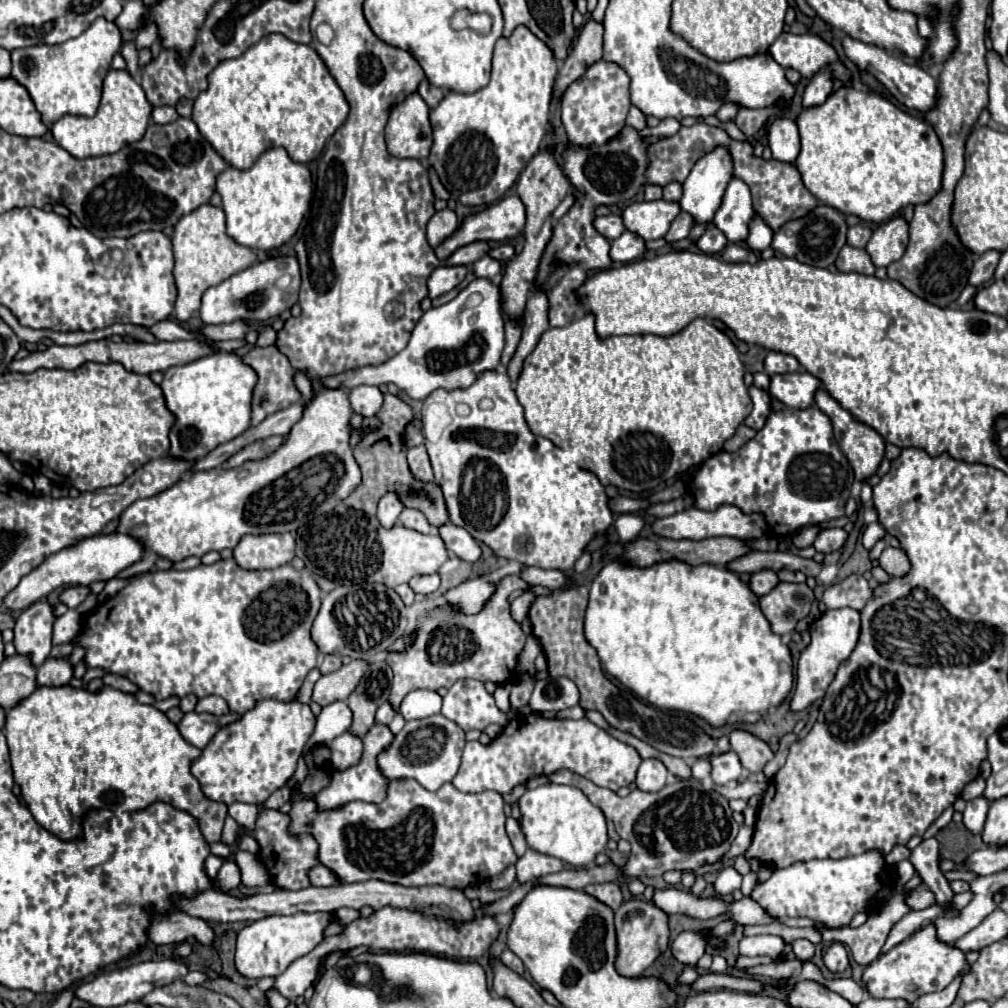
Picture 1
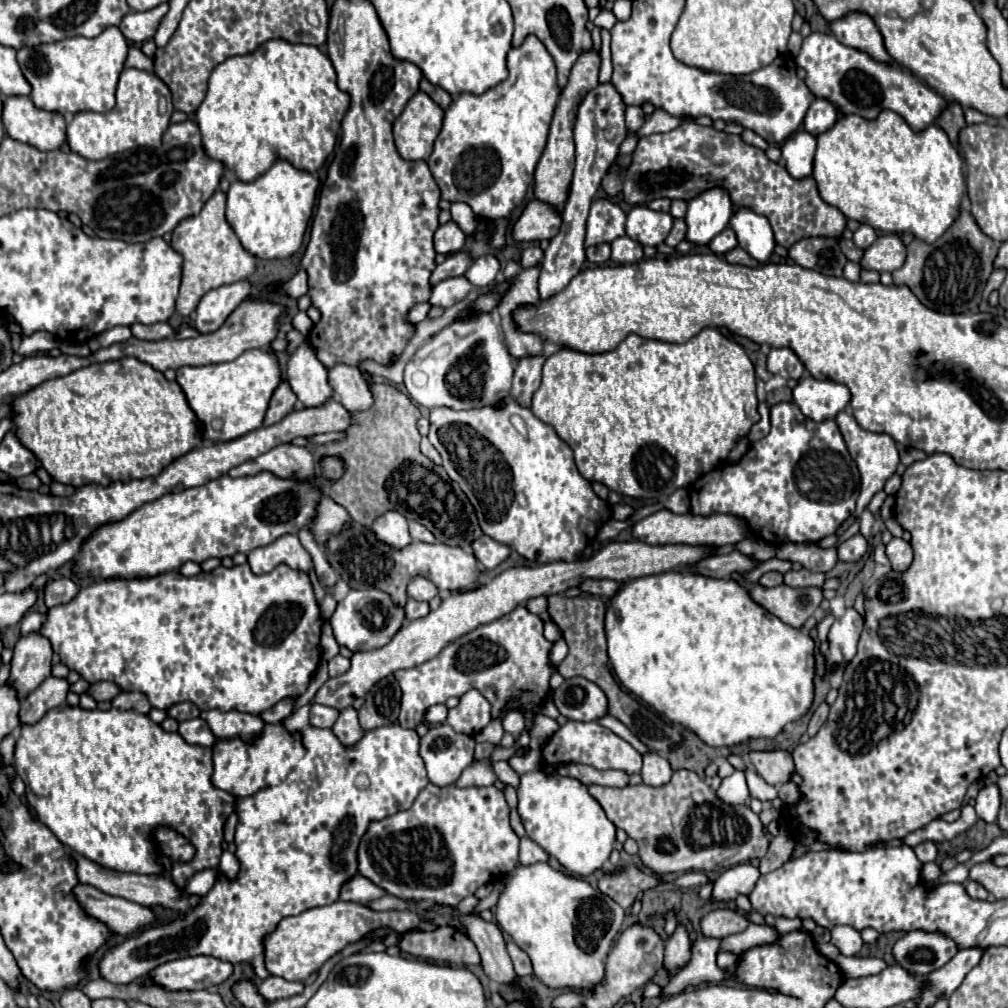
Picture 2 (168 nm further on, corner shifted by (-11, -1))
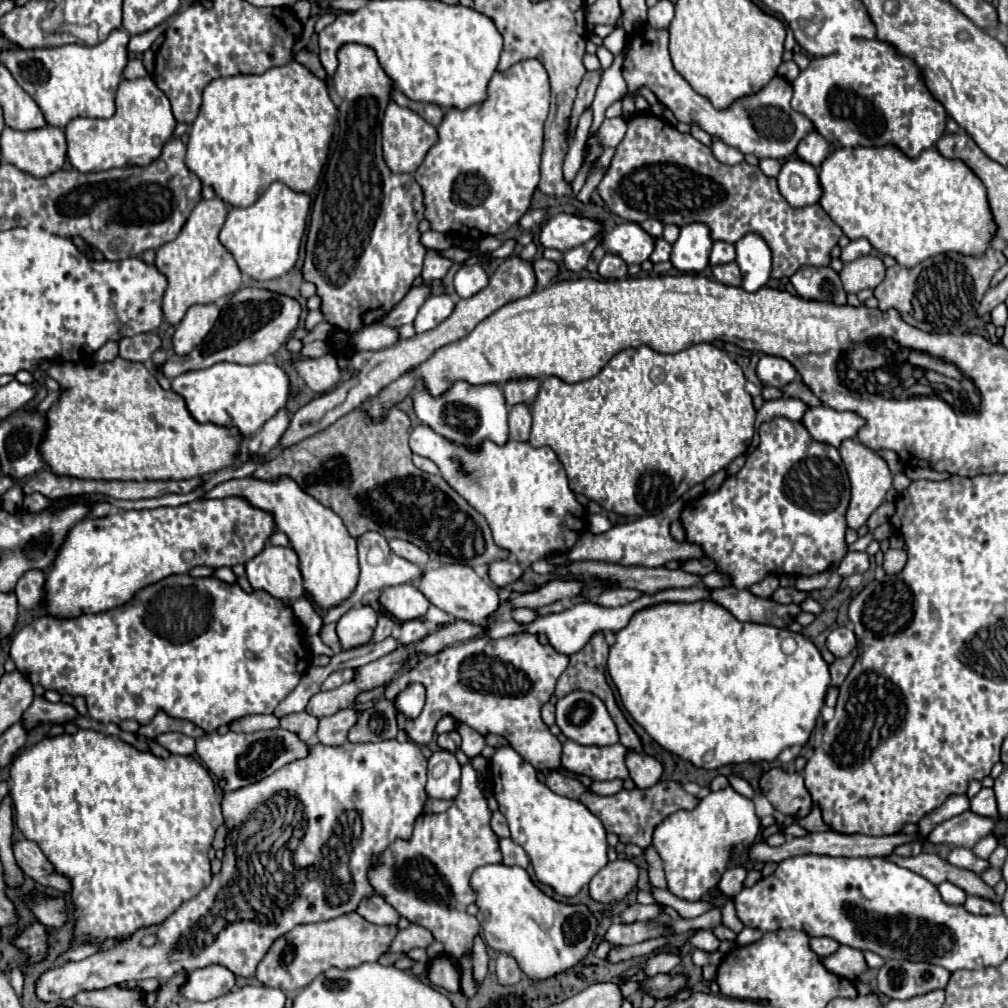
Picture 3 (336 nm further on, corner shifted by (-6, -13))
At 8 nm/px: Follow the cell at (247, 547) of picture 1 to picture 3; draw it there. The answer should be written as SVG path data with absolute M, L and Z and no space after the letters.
M265 545L265 549L245 563L247 579L253 589L267 591L275 599L293 603L303 593L299 559L291 547Z

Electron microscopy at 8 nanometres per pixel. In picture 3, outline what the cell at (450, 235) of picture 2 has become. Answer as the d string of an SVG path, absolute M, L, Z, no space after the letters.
M427 251L425 255L425 265L423 265L423 281L425 283L431 283L431 281L439 281L441 277L445 277L445 273L449 271L453 263L445 257L441 257L437 251Z

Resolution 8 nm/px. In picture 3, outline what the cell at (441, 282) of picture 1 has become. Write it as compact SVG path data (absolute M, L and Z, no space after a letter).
M445 293L429 297L421 305L421 309L419 309L419 313L413 321L415 333L425 333L425 331L437 327L441 321L445 321L451 315L453 309L455 309L455 299L453 297L449 297Z

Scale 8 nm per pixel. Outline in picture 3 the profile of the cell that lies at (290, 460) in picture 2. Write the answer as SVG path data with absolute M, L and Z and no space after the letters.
M253 477L233 479L213 487L201 499L225 499L225 497L247 499L253 507L267 511L275 519L275 527L287 535L289 545L295 549L299 557L303 585L315 607L329 611L353 595L359 581L355 539L347 533L339 515L323 507L311 495L307 495L293 479L289 477L281 477L277 481L257 481Z

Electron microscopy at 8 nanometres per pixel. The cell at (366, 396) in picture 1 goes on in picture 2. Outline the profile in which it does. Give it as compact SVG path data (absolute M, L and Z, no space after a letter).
M336 365L328 369L328 381L336 399L342 401L348 411L368 411L368 407L372 407L370 385L362 379L358 367Z

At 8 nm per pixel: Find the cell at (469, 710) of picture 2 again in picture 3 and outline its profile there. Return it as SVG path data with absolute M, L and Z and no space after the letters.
M449 731L449 733L443 733L437 737L437 745L447 751L457 751L461 745L461 737L457 731Z

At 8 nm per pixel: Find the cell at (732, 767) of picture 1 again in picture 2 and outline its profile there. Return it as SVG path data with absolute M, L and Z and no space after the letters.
M734 771L730 777L722 779L720 789L716 791L716 795L730 805L742 805L748 797L748 787L746 787L746 779L744 779L744 771Z

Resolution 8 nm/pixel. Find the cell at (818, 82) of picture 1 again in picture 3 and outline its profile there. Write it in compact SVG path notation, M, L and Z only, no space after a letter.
M809 133L797 147L797 157L803 159L805 163L811 163L813 167L819 167L819 163L823 163L823 159L827 159L831 151L831 145L817 133Z

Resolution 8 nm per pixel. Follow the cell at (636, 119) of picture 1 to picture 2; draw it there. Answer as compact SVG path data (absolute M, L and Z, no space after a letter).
M628 107L626 109L626 127L630 131L638 131L642 125L644 125L646 117L644 117L644 111L640 107Z

